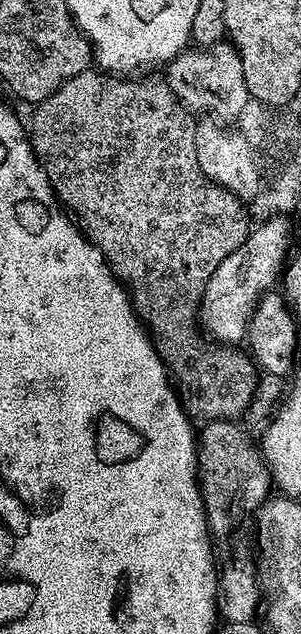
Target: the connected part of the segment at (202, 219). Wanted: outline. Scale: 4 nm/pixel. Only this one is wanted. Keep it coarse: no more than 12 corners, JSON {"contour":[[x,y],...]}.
{"contour":[[78,73],[32,151],[196,421],[253,406],[202,337],[245,204],[158,79]]}

